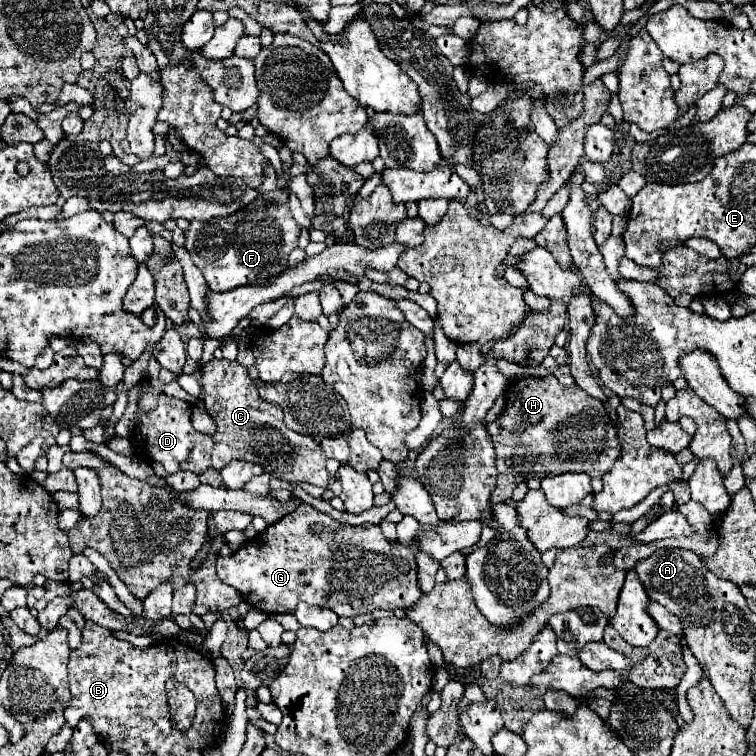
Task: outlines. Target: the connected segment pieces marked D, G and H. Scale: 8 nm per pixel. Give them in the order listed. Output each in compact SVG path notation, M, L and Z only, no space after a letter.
M160 394L160 406L154 412L138 412L138 424L136 424L136 436L134 444L136 448L148 458L162 462L168 474L174 474L178 470L190 470L194 474L200 474L210 466L210 454L214 448L214 442L210 436L196 432L190 424L192 406L184 400L170 398L166 394Z
M300 504L292 516L284 516L276 524L268 526L262 534L244 542L244 546L230 554L218 556L216 570L222 582L236 588L242 598L252 606L268 614L292 614L300 600L316 606L330 608L338 616L358 616L376 608L396 610L412 608L422 596L418 588L416 560L410 546L388 544L378 526L348 526L340 524L330 516L322 516L316 508Z
M552 374L546 378L524 378L510 384L504 412L498 416L496 422L488 424L486 430L496 450L496 468L498 468L498 486L492 492L494 504L508 502L512 490L520 482L526 482L528 478L546 478L566 472L584 472L590 478L602 478L620 458L620 442L616 426L612 424L612 420L608 420L604 404L582 392L582 388L576 388L576 384L562 386Z

